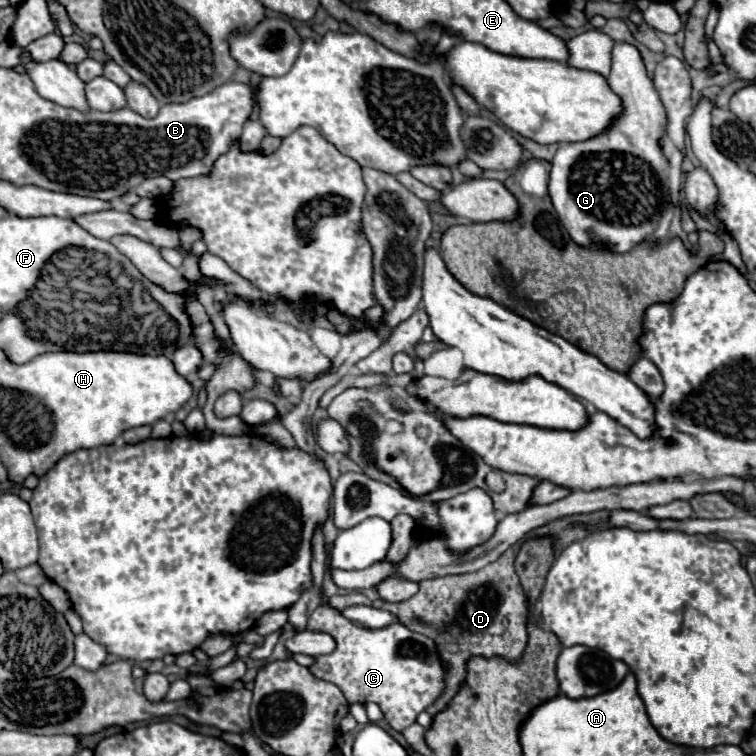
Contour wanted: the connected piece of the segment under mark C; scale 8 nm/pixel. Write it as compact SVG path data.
M320 605L310 615L306 629L324 631L332 635L332 639L336 641L336 649L332 653L316 657L314 665L310 665L310 673L322 681L336 683L346 693L346 699L350 705L368 703L368 701L378 703L386 721L396 731L404 731L408 725L412 725L418 713L422 713L442 693L444 683L440 677L444 677L444 665L436 655L436 645L426 635L416 635L414 631L408 631L408 627L404 627L402 623L390 623L388 627L382 627L382 629L366 629L366 627L358 627L352 621L348 621L338 609Z

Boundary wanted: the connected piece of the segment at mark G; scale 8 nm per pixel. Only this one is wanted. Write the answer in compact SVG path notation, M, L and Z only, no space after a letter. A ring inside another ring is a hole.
M616 43L612 49L612 73L608 75L608 83L612 91L616 91L624 103L624 115L616 119L612 131L598 135L596 139L588 139L584 143L562 143L552 161L552 177L548 183L548 191L556 213L570 233L572 241L582 247L602 245L612 253L632 251L636 245L644 243L652 231L658 227L662 213L672 207L662 193L660 181L664 179L664 171L670 169L670 161L660 147L660 139L666 135L668 115L666 109L652 85L646 77L646 69L642 57L634 45Z

